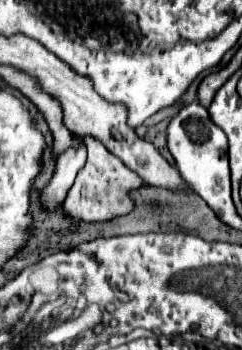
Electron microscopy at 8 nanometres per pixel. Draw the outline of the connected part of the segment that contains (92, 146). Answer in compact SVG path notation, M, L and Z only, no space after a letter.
M83 138L87 144L87 164L85 168L79 172L75 184L71 186L71 190L67 192L67 198L63 202L63 210L69 218L75 220L85 220L85 222L105 222L111 220L115 216L127 214L133 210L133 202L129 200L127 192L131 188L137 188L139 184L143 184L143 180L131 172L117 156L113 156L111 152L107 152L107 148L95 140L95 138Z

